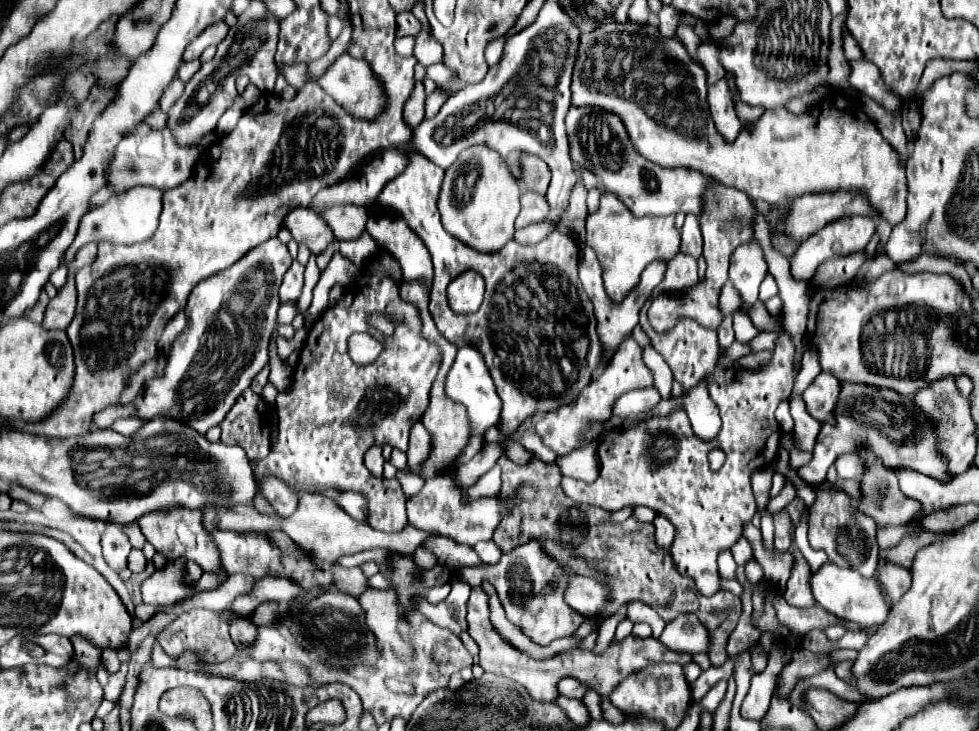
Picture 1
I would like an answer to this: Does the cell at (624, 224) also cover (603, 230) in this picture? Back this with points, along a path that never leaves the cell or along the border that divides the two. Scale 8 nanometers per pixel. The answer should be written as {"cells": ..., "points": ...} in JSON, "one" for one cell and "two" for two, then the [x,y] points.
{"cells":"one","points":[[613,227]]}

